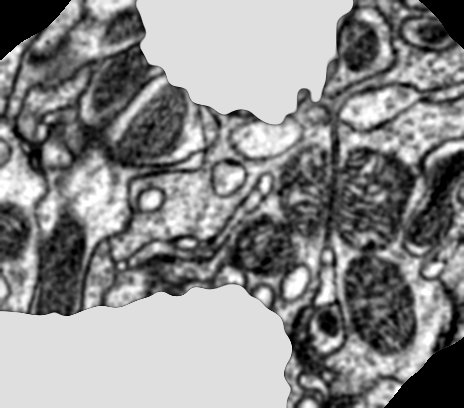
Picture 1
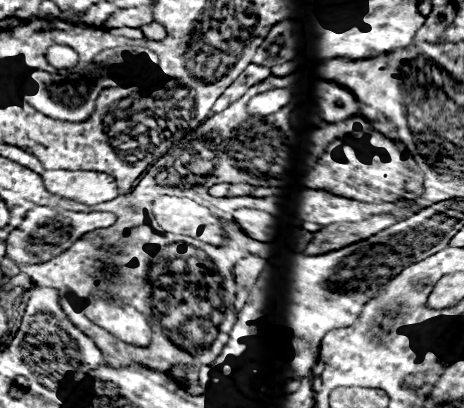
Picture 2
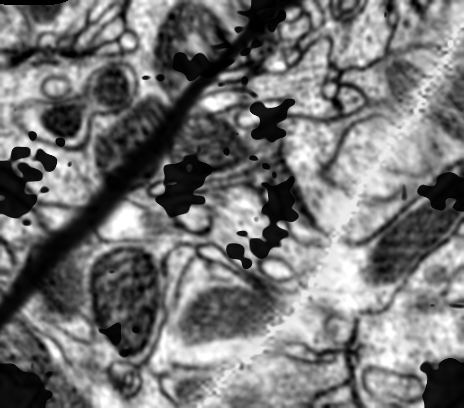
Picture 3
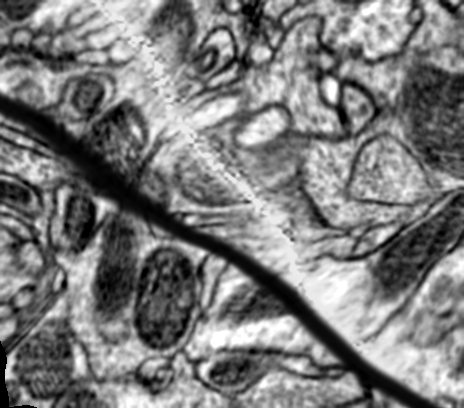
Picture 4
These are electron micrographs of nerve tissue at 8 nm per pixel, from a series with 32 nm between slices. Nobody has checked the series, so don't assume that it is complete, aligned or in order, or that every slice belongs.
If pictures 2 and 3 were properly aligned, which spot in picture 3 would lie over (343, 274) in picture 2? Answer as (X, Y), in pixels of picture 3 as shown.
(375, 266)

